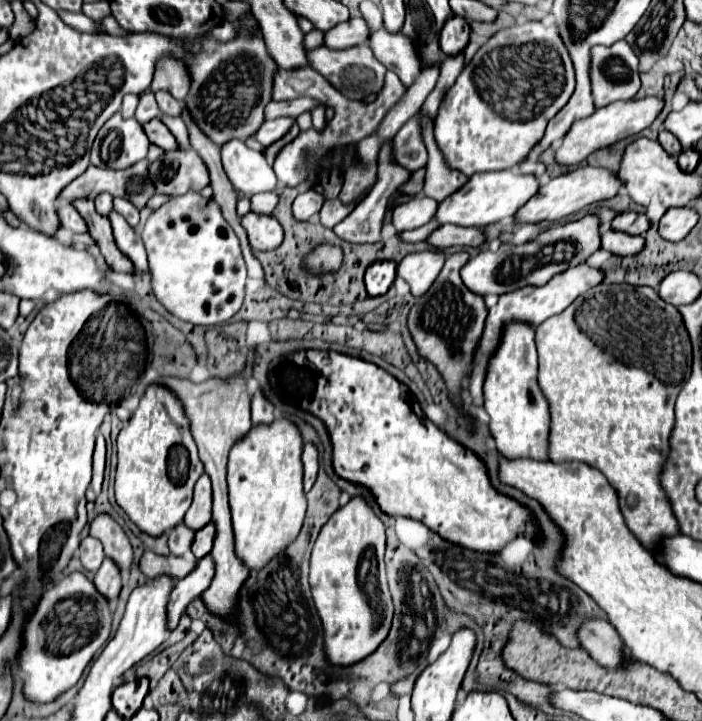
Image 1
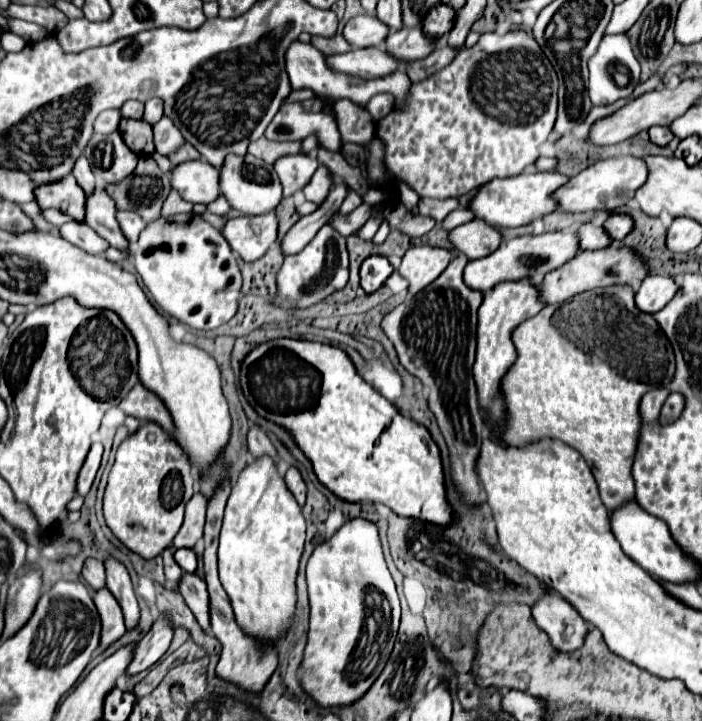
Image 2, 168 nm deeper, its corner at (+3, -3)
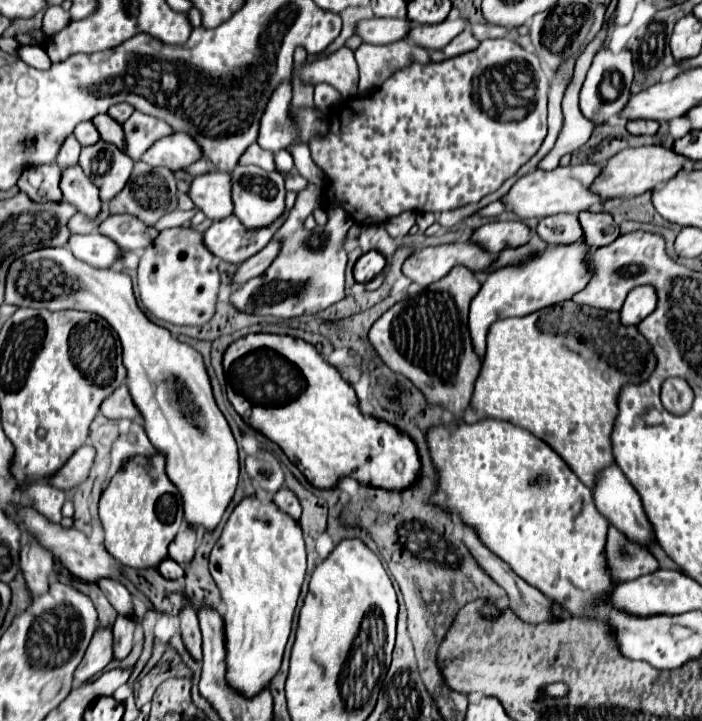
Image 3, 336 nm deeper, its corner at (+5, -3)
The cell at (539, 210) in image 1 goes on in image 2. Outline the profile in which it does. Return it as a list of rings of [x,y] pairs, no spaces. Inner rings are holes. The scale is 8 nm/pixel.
[[[607,158],[599,160],[593,166],[581,170],[577,176],[569,178],[567,184],[557,188],[553,192],[557,200],[557,210],[565,212],[595,212],[595,210],[617,210],[619,206],[625,206],[635,190],[647,180],[647,166],[641,158]]]

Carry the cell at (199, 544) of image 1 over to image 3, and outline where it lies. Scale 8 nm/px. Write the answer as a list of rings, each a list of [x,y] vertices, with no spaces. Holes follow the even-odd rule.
[[[165,558],[165,560],[159,564],[157,570],[159,570],[159,574],[161,574],[163,578],[167,578],[167,580],[177,580],[177,578],[183,578],[183,576],[185,576],[183,568],[177,566],[177,564],[173,564],[173,560],[169,560],[169,558]]]

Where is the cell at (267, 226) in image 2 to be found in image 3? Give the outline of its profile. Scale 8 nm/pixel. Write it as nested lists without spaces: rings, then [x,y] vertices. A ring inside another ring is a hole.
[[[232,214],[225,220],[213,222],[205,230],[203,242],[213,256],[231,264],[241,264],[257,250],[267,246],[267,242],[273,238],[273,232],[278,230],[284,221],[285,216],[278,218],[271,226],[261,228],[261,232],[245,232],[245,226]]]

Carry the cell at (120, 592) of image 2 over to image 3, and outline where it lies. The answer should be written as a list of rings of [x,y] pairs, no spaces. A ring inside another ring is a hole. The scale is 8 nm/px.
[[[117,616],[113,626],[113,660],[123,660],[129,656],[133,646],[135,626],[137,624],[127,616]]]

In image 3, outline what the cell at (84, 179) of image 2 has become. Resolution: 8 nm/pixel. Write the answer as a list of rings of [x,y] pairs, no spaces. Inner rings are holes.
[[[69,136],[69,138],[65,138],[65,144],[59,148],[59,154],[57,154],[55,162],[61,168],[65,168],[65,164],[77,164],[79,152],[81,152],[81,146],[77,144],[77,140],[73,140],[73,136]]]

